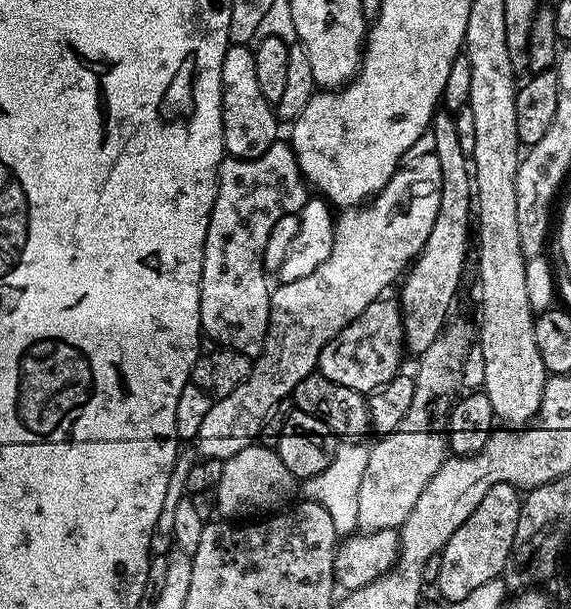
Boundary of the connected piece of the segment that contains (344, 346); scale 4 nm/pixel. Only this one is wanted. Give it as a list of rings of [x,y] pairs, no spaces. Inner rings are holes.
[[[380,297],[361,313],[319,354],[318,374],[346,385],[348,389],[370,393],[385,385],[394,375],[400,374],[405,356],[405,336],[403,333],[403,313],[394,298]]]

